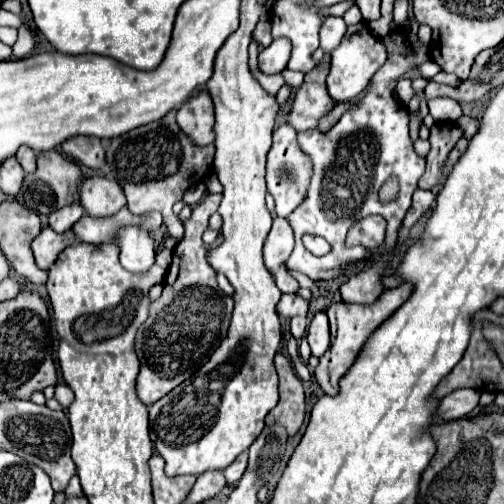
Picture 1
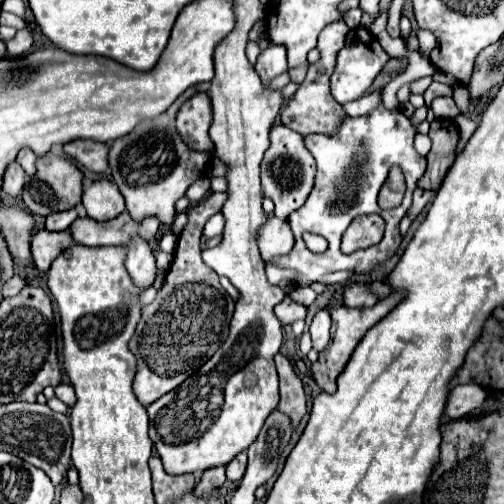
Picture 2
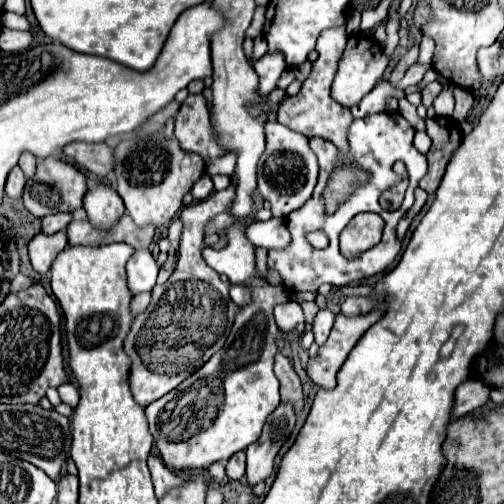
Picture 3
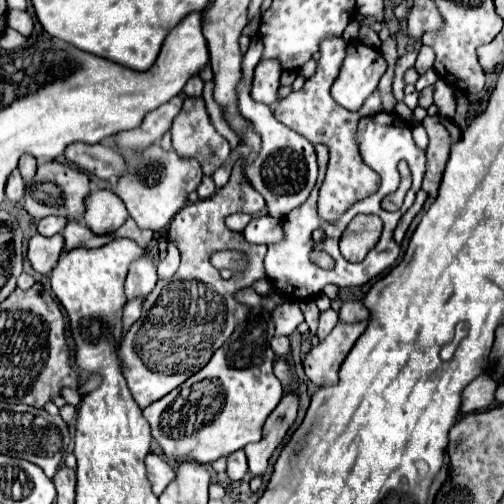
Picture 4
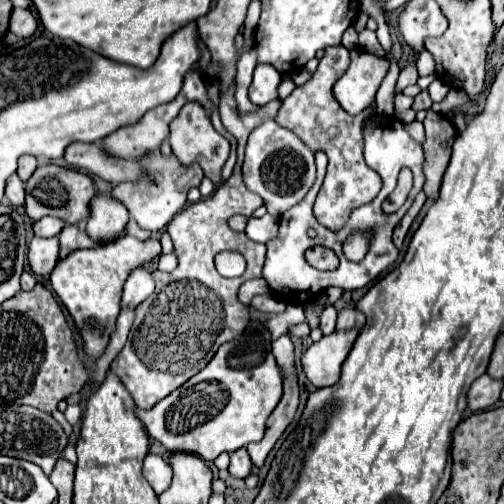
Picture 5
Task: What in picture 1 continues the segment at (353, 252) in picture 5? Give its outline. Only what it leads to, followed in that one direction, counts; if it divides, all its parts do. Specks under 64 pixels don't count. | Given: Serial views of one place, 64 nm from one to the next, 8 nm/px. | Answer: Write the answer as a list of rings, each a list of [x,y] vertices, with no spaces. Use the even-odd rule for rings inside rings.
[[[368,216],[364,220],[360,220],[360,224],[352,226],[348,236],[346,236],[346,244],[356,246],[362,244],[364,248],[380,248],[384,244],[384,232],[386,232],[386,224],[382,216]]]

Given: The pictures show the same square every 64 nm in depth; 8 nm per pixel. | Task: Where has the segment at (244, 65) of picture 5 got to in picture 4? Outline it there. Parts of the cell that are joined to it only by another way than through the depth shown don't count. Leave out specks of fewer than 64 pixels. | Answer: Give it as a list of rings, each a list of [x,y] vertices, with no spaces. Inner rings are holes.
[[[252,38],[252,44],[248,48],[248,52],[244,54],[242,60],[242,80],[238,84],[238,110],[242,116],[246,116],[246,120],[250,120],[254,124],[254,130],[260,134],[262,138],[262,148],[256,154],[256,160],[252,160],[252,164],[248,164],[248,182],[254,190],[258,190],[262,194],[262,198],[266,200],[266,208],[268,214],[274,218],[284,218],[290,210],[294,210],[296,206],[300,206],[310,190],[316,184],[316,176],[318,176],[318,164],[316,164],[316,152],[314,146],[300,134],[296,134],[294,130],[290,130],[288,126],[280,124],[270,106],[254,102],[250,98],[250,84],[252,84],[252,72],[256,68],[256,64],[262,58],[262,42],[258,38]]]

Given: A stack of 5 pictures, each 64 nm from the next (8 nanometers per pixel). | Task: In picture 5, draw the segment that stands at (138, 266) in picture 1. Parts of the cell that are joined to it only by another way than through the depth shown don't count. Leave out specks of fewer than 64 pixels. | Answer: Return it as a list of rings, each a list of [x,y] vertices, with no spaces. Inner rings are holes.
[[[140,266],[136,268],[122,290],[122,308],[136,308],[138,304],[142,304],[150,294],[154,292],[154,280],[152,280],[152,272],[148,266]]]

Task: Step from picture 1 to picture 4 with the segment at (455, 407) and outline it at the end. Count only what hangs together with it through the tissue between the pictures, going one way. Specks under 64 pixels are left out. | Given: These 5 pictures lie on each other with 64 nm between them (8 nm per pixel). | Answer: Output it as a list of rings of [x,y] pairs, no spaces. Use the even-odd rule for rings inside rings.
[[[482,374],[476,380],[472,380],[462,392],[462,414],[488,408],[494,402],[496,388],[498,388],[498,382],[494,382],[488,374]]]

